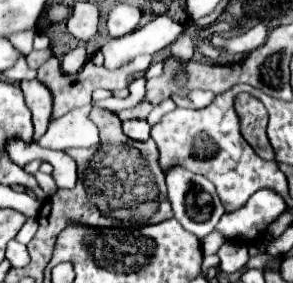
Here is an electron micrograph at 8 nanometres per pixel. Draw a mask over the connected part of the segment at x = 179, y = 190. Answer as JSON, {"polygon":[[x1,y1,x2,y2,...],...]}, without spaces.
{"polygon":[[170,167,166,171,166,185,168,185,168,201,172,205,174,217,180,221,180,225,186,231,194,233,198,239,204,239,208,233,212,233,216,223,224,215,224,207,216,193,216,187,204,175,190,173,184,167]]}

